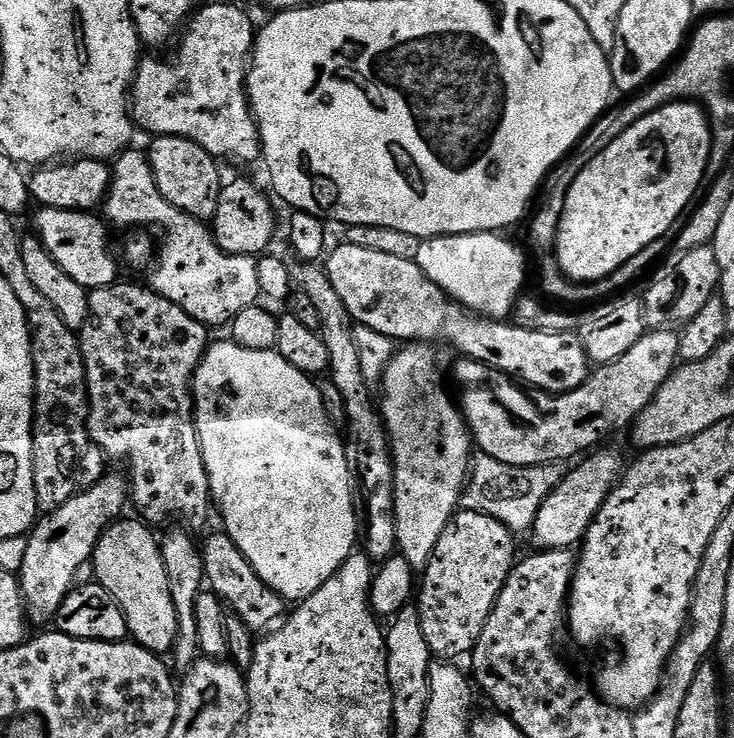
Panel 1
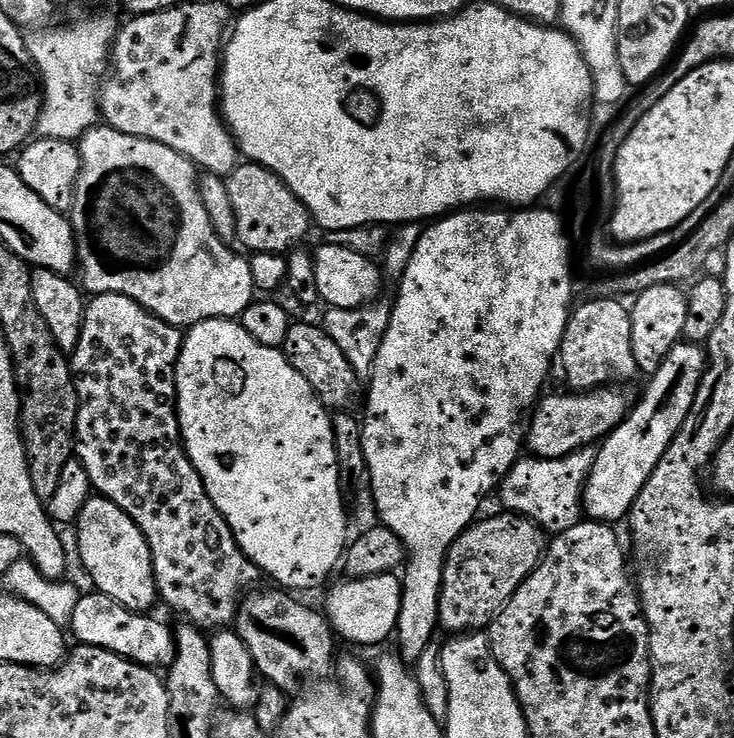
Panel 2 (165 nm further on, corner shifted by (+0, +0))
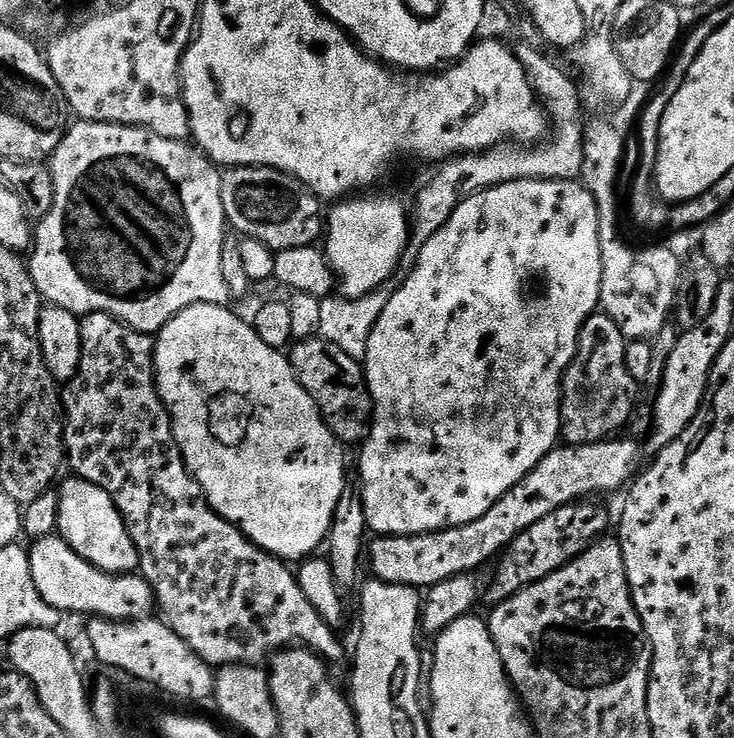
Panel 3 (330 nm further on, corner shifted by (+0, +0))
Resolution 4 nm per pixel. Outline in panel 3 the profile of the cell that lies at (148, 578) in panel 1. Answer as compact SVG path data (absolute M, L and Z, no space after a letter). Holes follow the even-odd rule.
M79 478L65 479L59 485L58 534L98 570L109 574L132 574L140 567L140 555L128 533L124 515L117 510L110 494Z

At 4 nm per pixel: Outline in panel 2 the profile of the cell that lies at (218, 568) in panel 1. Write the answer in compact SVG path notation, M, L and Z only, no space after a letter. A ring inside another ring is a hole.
M276 586L268 587L272 588L257 587L245 592L234 621L234 630L242 638L242 642L246 642L250 658L254 658L256 663L257 673L267 683L276 684L283 690L299 676L326 675L332 668L332 640L334 641L332 625L329 624L327 615L323 611L315 612L314 609L307 608L302 601L295 600L291 591L281 590Z

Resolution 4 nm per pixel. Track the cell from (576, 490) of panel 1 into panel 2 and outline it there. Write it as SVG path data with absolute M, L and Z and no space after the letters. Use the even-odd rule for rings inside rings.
M681 342L674 346L674 350L670 350L670 354L663 360L662 366L660 366L655 374L647 381L648 386L640 400L640 404L637 407L635 405L629 411L629 414L625 417L623 423L621 423L611 435L605 437L597 449L593 468L583 490L583 513L589 519L596 520L600 523L618 524L618 521L621 523L627 517L628 513L631 512L632 506L638 498L638 494L641 493L642 488L650 478L650 474L652 474L657 468L657 464L661 461L663 454L669 449L670 442L672 442L673 438L677 436L678 430L681 429L682 423L685 422L686 415L689 414L690 408L693 406L694 398L697 396L698 386L700 385L701 378L704 376L705 367L706 352L701 345Z

